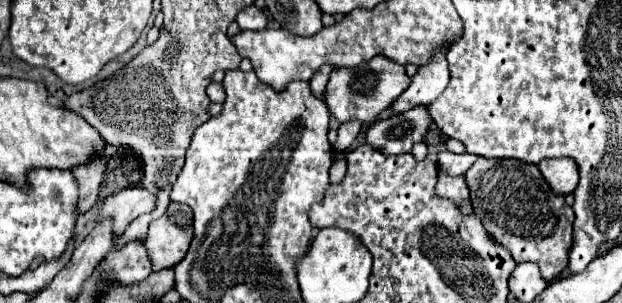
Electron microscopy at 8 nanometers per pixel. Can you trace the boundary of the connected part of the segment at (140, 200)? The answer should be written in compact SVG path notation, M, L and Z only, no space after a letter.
M135 186L135 188L125 188L109 198L105 198L103 208L99 212L101 216L113 216L115 218L115 234L121 234L125 226L147 212L153 212L157 206L157 196L155 192Z

